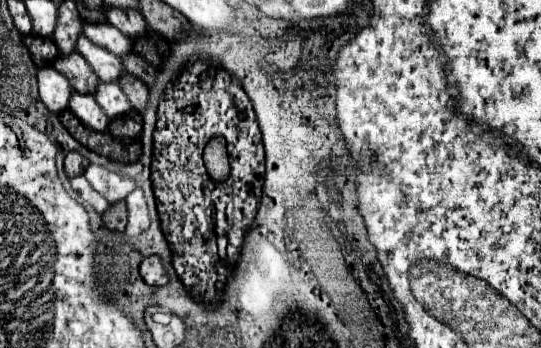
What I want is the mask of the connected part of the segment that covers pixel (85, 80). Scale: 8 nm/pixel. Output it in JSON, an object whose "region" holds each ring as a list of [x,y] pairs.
{"region":[[[74,52],[72,56],[58,56],[52,66],[68,78],[70,86],[76,92],[80,92],[80,94],[94,94],[96,92],[100,80],[94,74],[94,70],[90,68],[90,64],[84,60],[84,56],[80,56],[78,52]]]}

